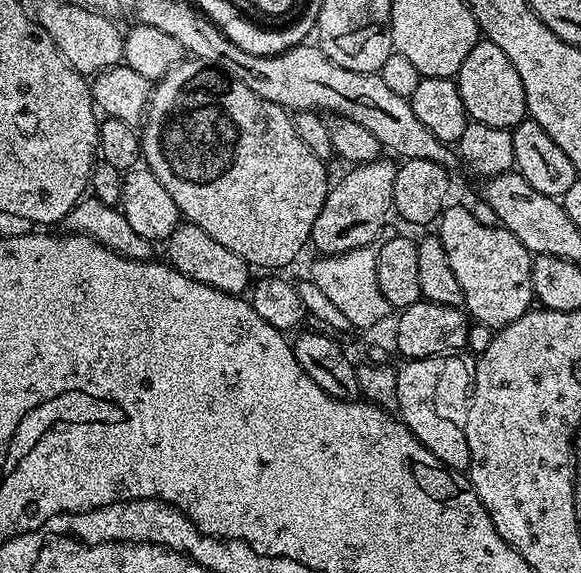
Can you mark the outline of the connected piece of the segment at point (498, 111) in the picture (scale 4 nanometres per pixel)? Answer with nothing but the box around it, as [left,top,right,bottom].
[457,39,527,129]

